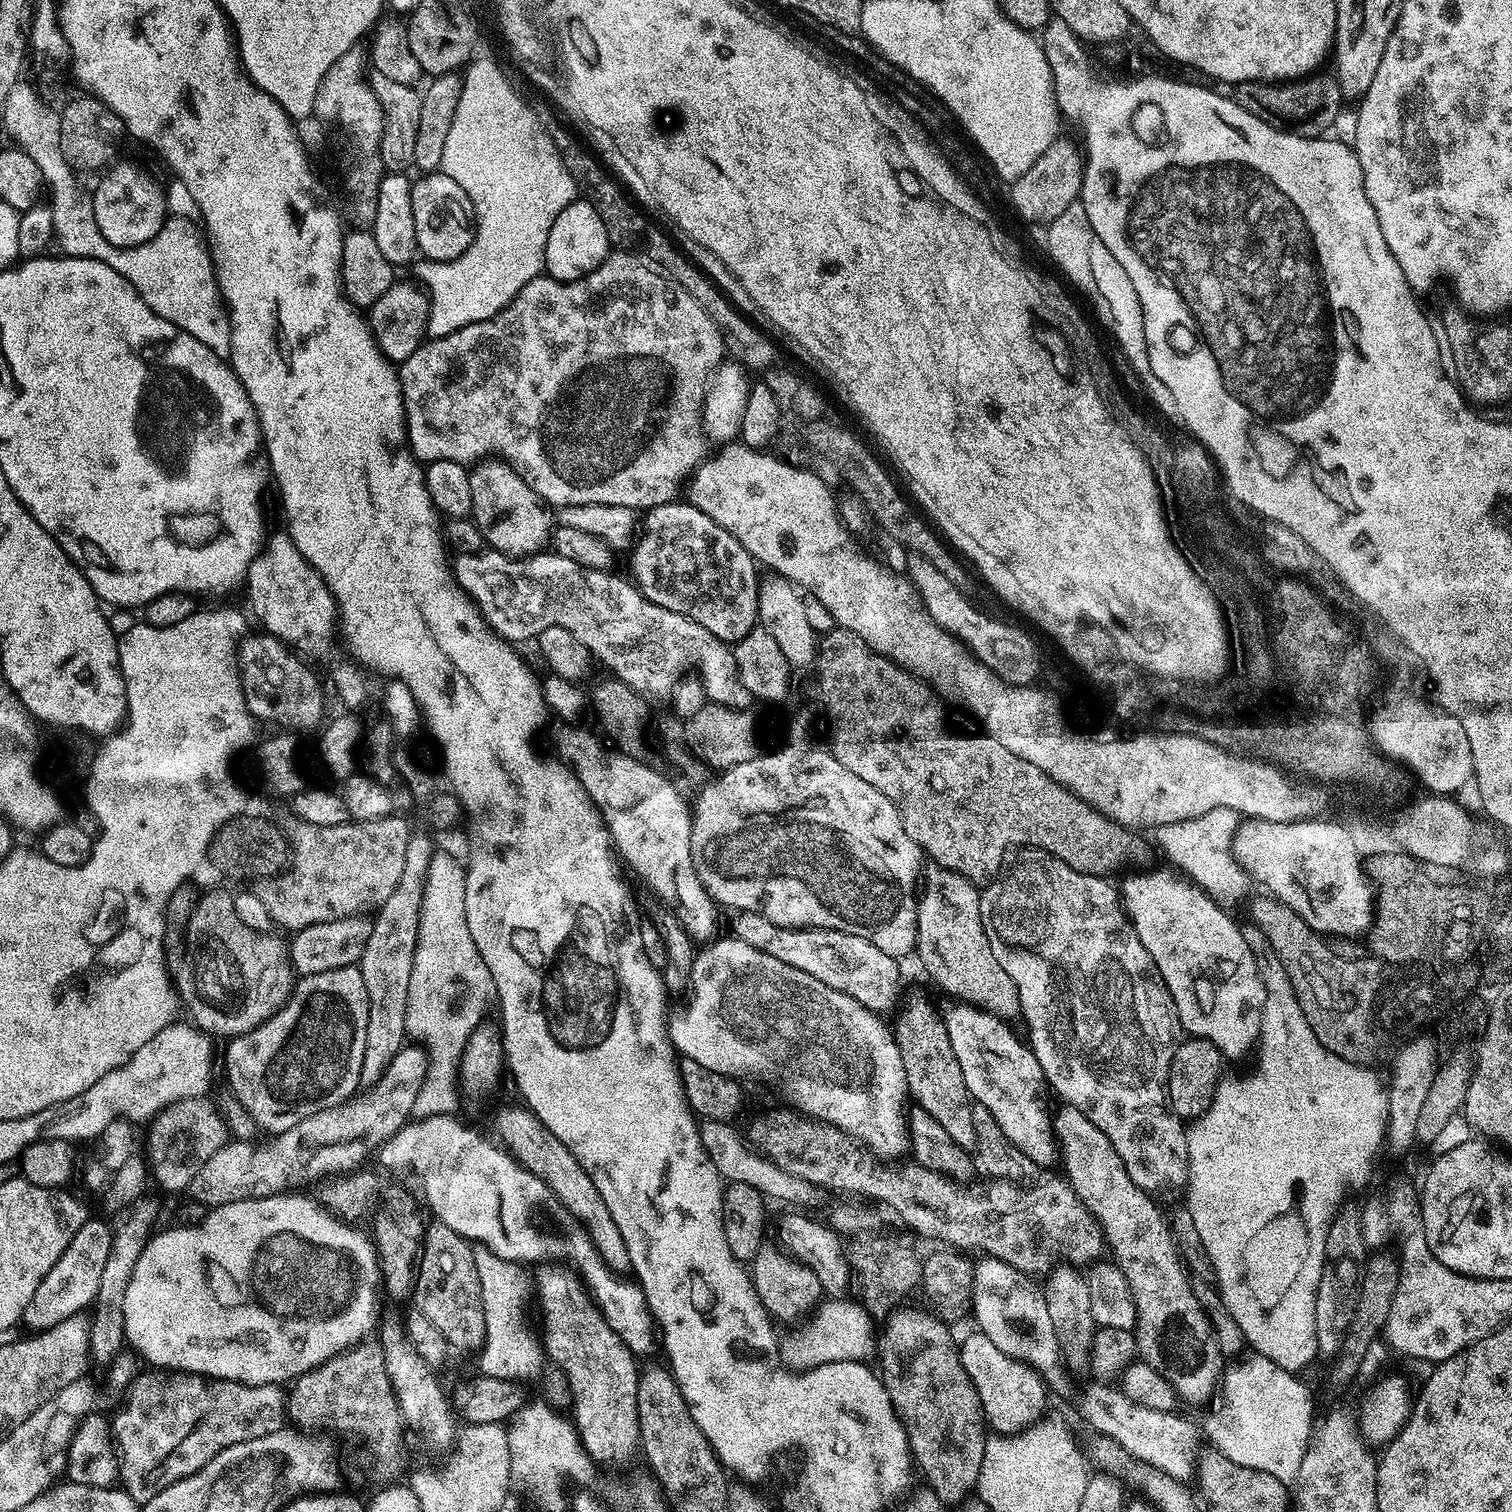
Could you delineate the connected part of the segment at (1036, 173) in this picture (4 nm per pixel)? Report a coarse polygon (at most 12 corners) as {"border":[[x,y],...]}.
{"border":[[1057,140],[1010,198],[1030,224],[1056,221],[1080,196],[1083,155]]}

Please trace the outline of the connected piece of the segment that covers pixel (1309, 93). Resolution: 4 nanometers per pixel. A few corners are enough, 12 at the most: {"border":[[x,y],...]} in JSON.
{"border":[[1335,75],[1235,85],[1242,110],[1320,138],[1346,97]]}

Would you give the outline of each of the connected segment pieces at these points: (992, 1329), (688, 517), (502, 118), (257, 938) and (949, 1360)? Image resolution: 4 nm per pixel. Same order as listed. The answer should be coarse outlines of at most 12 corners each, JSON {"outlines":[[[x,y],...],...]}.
{"outlines":[[[1002,1263],[984,1272],[975,1327],[1047,1374],[1061,1363],[1047,1295]],[[691,502],[647,509],[644,597],[739,642],[757,627],[752,555]],[[467,65],[440,168],[472,199],[452,260],[454,334],[545,271],[551,226],[578,200],[535,110]],[[231,891],[197,899],[174,984],[195,1027],[231,1038],[287,1002],[285,941]],[[891,1319],[879,1371],[930,1492],[975,1493],[988,1445],[958,1340]]]}

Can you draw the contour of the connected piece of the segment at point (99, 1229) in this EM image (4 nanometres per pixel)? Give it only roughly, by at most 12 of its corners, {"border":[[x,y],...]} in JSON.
{"border":[[85,1220],[23,1323],[43,1330],[96,1299],[112,1230]]}

